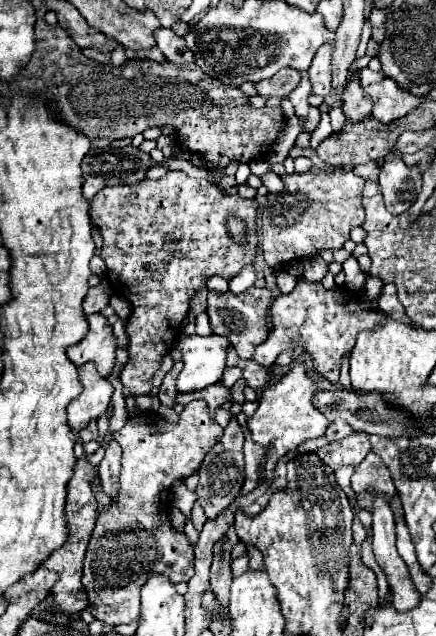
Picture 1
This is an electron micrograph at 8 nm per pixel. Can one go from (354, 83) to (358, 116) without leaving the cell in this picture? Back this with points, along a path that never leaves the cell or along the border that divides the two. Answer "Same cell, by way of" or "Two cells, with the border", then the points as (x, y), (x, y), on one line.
Same cell, by way of (355, 114)

